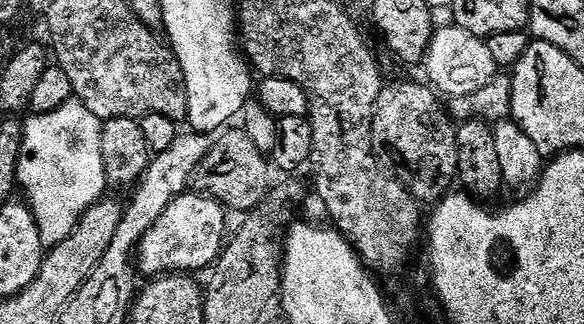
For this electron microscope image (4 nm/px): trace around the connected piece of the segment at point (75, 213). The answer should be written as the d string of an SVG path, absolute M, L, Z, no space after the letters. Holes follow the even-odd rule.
M71 105L66 108L65 125L69 129L59 129L59 120L56 114L43 113L34 114L28 116L26 123L22 124L22 145L21 151L18 155L18 179L16 184L18 188L27 193L29 199L27 199L29 208L34 214L35 223L39 226L39 238L43 241L44 246L54 247L59 244L60 241L65 240L66 235L63 233L51 233L51 225L67 225L69 227L77 227L73 223L73 219L80 219L84 212L91 208L96 201L100 200L104 196L103 189L108 188L107 176L103 170L103 156L101 155L101 139L102 126L99 118L95 117L91 111L84 105ZM61 154L67 155L57 161L57 156Z

